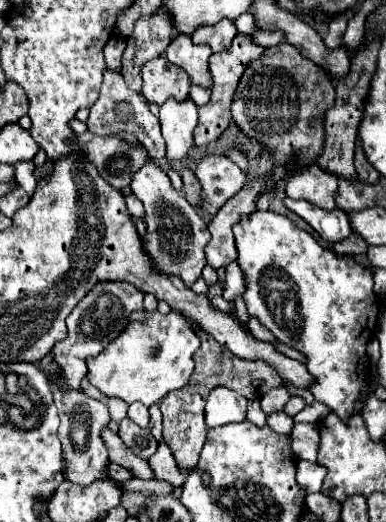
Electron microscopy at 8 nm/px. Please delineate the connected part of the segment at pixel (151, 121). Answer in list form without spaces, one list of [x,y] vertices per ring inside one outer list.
[[[106,70],[104,72],[104,84],[100,90],[100,98],[96,100],[96,104],[90,108],[90,116],[88,116],[88,132],[96,134],[96,136],[110,136],[114,132],[132,132],[140,138],[140,142],[144,144],[144,148],[148,150],[148,156],[152,160],[164,160],[166,158],[166,146],[164,146],[164,138],[160,134],[160,120],[158,116],[154,116],[148,110],[146,100],[142,98],[142,94],[132,94],[132,90],[128,90],[128,86],[122,80],[122,74]]]

